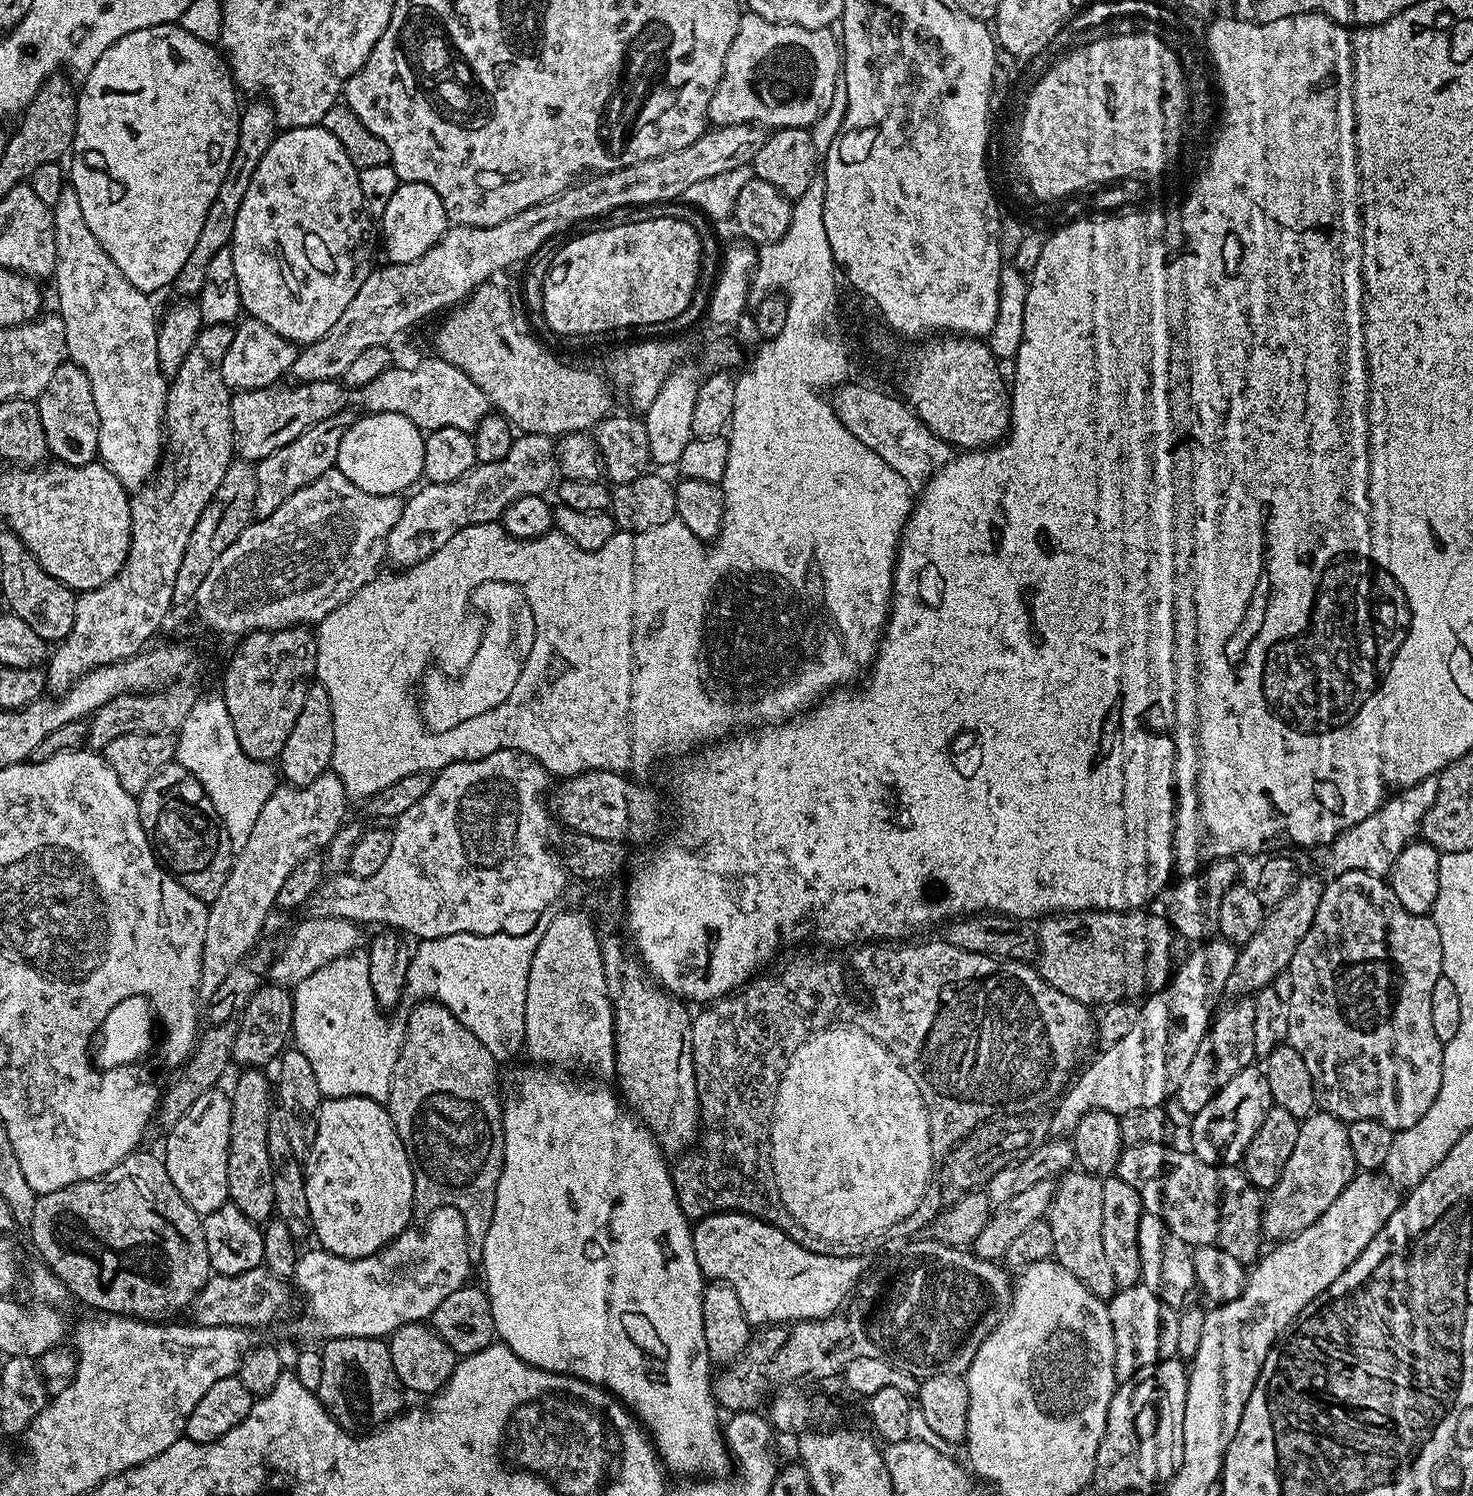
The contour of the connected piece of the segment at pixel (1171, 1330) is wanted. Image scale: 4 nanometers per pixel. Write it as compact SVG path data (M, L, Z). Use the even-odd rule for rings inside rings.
M1141 1282L1133 1288L1122 1288L1111 1300L1107 1301L1110 1326L1114 1332L1116 1347L1116 1378L1123 1382L1129 1380L1140 1368L1156 1364L1161 1358L1176 1356L1178 1346L1177 1309L1162 1301Z

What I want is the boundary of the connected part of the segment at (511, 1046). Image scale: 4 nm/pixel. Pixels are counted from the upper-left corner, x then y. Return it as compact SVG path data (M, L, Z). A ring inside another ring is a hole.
M537 926L526 930L521 936L505 932L489 936L463 932L421 940L415 945L417 948L414 948L408 961L407 995L436 1000L446 1006L446 1010L450 1010L450 1014L454 1014L454 1018L458 1018L458 1022L462 1022L462 1026L466 1026L466 1030L470 1030L470 1034L474 1034L474 1038L490 1050L492 1057L504 1062L518 1055L525 1047L526 982L530 982L530 962L534 962L534 950L538 950L543 933L543 927Z

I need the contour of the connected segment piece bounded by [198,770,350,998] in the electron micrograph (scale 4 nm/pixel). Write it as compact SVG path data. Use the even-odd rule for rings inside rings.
M329 770L314 778L305 788L295 786L278 786L266 798L266 806L258 814L254 822L254 830L250 830L250 838L246 838L246 846L242 846L235 853L232 869L226 878L226 886L218 894L218 898L208 904L208 921L206 922L206 938L202 942L202 958L200 959L200 986L199 995L210 998L226 974L234 970L234 966L241 963L257 947L256 939L268 920L268 915L276 908L276 895L282 890L282 882L290 878L290 870L298 866L308 856L317 855L327 849L328 844L336 837L337 830L345 823L344 811L348 808L350 797L344 789L336 773Z

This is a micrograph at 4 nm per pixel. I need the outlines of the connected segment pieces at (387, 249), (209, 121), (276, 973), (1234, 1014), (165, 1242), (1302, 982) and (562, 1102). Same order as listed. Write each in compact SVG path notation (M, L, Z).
M401 182L386 205L386 214L378 217L379 231L380 228L384 231L382 252L388 255L386 260L390 264L409 264L422 258L422 254L436 247L449 227L450 221L442 206L442 198L438 198L430 186L418 182Z
M175 23L159 24L158 26L150 26L149 28L139 28L130 34L126 34L122 38L118 38L118 42L114 42L114 46L110 46L105 50L104 56L98 58L98 62L94 62L94 66L89 70L87 76L83 77L82 83L79 85L78 95L76 98L76 133L74 134L74 142L72 143L72 151L70 153L70 161L72 160L72 172L70 168L70 187L78 194L78 202L82 202L82 215L86 218L86 226L90 226L90 230L94 234L94 238L98 238L98 242L102 246L102 250L106 250L106 254L112 256L114 266L118 266L118 270L122 270L125 278L131 282L138 290L149 294L156 294L159 288L164 288L173 283L176 279L176 272L182 270L186 258L190 258L190 250L198 243L198 234L202 230L202 222L206 222L206 210L210 210L210 202L214 202L214 194L218 194L218 184L222 182L222 178L226 178L226 170L230 170L230 158L234 158L234 150L238 146L238 126L240 125L240 114L242 111L241 101L236 101L238 97L238 89L232 83L232 74L228 71L225 57L213 45L207 44L194 38L192 34L187 32L185 28L177 27Z
M312 916L307 918L292 932L292 937L284 944L281 952L275 953L273 962L268 968L267 979L273 985L295 986L302 983L314 970L320 970L330 962L343 956L351 956L360 944L361 925L353 920L343 920L333 916Z
M1236 998L1228 1003L1215 1013L1208 1025L1208 1033L1202 1038L1198 1050L1194 1050L1194 1059L1190 1061L1186 1074L1182 1074L1182 1082L1178 1082L1176 1087L1174 1100L1175 1103L1180 1103L1185 1117L1197 1116L1202 1106L1214 1099L1222 1086L1226 1086L1226 1082L1234 1078L1234 1074L1238 1074L1243 1068L1253 1067L1257 1059L1254 1050L1254 1002L1251 998Z
M137 1150L130 1153L118 1166L106 1170L93 1180L83 1180L77 1184L66 1186L62 1190L54 1190L45 1196L37 1195L32 1204L32 1217L28 1220L28 1228L32 1231L32 1244L36 1247L36 1252L41 1256L43 1267L49 1268L52 1273L64 1283L73 1297L77 1296L84 1304L89 1304L92 1308L97 1308L97 1313L111 1314L113 1316L126 1316L138 1320L147 1320L149 1322L159 1321L161 1318L168 1318L171 1312L176 1312L179 1308L187 1309L195 1300L202 1286L208 1280L212 1267L210 1266L210 1254L206 1254L206 1238L204 1237L204 1226L201 1213L195 1212L178 1194L170 1174L166 1170L163 1159L152 1152Z
M1350 872L1333 876L1325 883L1322 902L1318 902L1318 914L1314 914L1314 922L1310 922L1306 938L1298 942L1298 950L1294 950L1294 958L1287 972L1292 979L1292 993L1287 1000L1290 1014L1287 1043L1291 1044L1294 1050L1298 1050L1298 1054L1302 1054L1302 1062L1306 1062L1306 1070L1310 1070L1317 1105L1331 1116L1336 1116L1345 1122L1358 1118L1374 1118L1396 1132L1414 1126L1414 1122L1418 1122L1418 1118L1422 1118L1422 1114L1430 1110L1442 1086L1445 1041L1440 1040L1438 1034L1434 1034L1434 1026L1430 1019L1430 994L1434 990L1434 982L1438 982L1438 978L1443 976L1444 967L1442 938L1431 915L1410 914L1410 910L1406 910L1406 906L1398 902L1398 897L1394 895L1394 890L1388 885L1387 879L1375 876L1374 873Z
M532 1066L532 1067L536 1067L536 1068L520 1068L520 1069L518 1069L518 1070L517 1070L517 1072L516 1072L516 1073L514 1073L514 1074L513 1074L513 1076L512 1076L512 1081L510 1081L510 1082L509 1082L509 1084L508 1084L508 1088L507 1088L507 1084L506 1084L506 1091L505 1091L505 1092L504 1092L504 1093L503 1093L503 1096L502 1096L502 1107L503 1107L503 1110L504 1110L504 1169L503 1169L503 1170L502 1170L502 1174L501 1174L501 1175L500 1175L500 1177L499 1177L499 1178L498 1178L498 1186L497 1186L497 1187L496 1187L496 1201L495 1201L495 1202L494 1202L494 1218L493 1218L493 1219L492 1219L492 1221L491 1221L491 1222L490 1222L490 1230L489 1230L489 1231L488 1231L488 1233L487 1233L487 1234L486 1234L486 1238L485 1238L485 1239L484 1239L484 1246L483 1246L483 1249L482 1249L482 1255L484 1255L484 1280L485 1280L485 1282L484 1282L484 1281L483 1281L483 1283L484 1283L484 1284L485 1284L485 1285L486 1285L486 1291L487 1291L487 1294L488 1294L488 1297L489 1297L489 1298L490 1298L490 1306L491 1306L491 1307L492 1307L492 1313L493 1313L493 1314L494 1314L494 1326L495 1326L495 1327L496 1327L496 1334L497 1334L497 1337L498 1337L498 1340L499 1340L499 1343L502 1343L502 1344L505 1344L505 1346L507 1346L507 1348L509 1348L509 1349L510 1349L510 1350L514 1350L514 1354L518 1354L518 1358L522 1358L522 1362L526 1362L526 1363L527 1363L527 1364L529 1364L529 1365L530 1365L530 1366L534 1366L534 1367L535 1367L535 1368L541 1368L541 1369L542 1369L542 1370L546 1370L546 1371L547 1371L547 1372L563 1372L563 1373L564 1373L564 1375L565 1375L565 1376L573 1376L573 1377L574 1377L574 1378L578 1378L578 1379L579 1379L579 1380L585 1380L585 1381L586 1381L586 1382L590 1382L590 1383L591 1383L591 1384L598 1384L598 1385L600 1385L600 1387L601 1387L601 1388L603 1388L603 1389L605 1389L605 1390L607 1390L607 1391L609 1391L609 1392L611 1392L611 1393L612 1393L612 1395L613 1395L613 1396L615 1396L615 1397L616 1397L616 1399L617 1399L617 1400L619 1400L619 1401L620 1401L620 1403L621 1403L621 1404L623 1404L623 1405L624 1405L624 1407L625 1407L625 1408L627 1408L627 1409L629 1409L629 1410L630 1410L630 1411L631 1411L631 1413L632 1413L632 1415L633 1415L633 1416L635 1416L635 1417L636 1417L636 1419L637 1419L637 1420L639 1420L639 1421L640 1421L640 1423L641 1423L641 1425L643 1425L643 1427L644 1427L644 1428L645 1428L645 1429L646 1429L646 1431L647 1431L647 1433L648 1433L648 1435L649 1435L649 1436L651 1436L651 1438L652 1438L652 1443L653 1443L653 1444L655 1444L655 1446L656 1446L656 1453L658 1453L658 1454L659 1454L659 1455L660 1455L660 1458L661 1458L661 1461L662 1461L662 1463L663 1463L663 1465L664 1465L664 1467L665 1467L665 1469L667 1469L667 1471L668 1471L668 1472L669 1472L669 1473L672 1473L672 1472L677 1472L677 1474L678 1474L678 1475L680 1475L680 1476L692 1476L692 1477L690 1477L690 1478L700 1478L700 1477L703 1477L703 1476L704 1476L704 1475L705 1475L705 1474L724 1474L724 1473L727 1473L727 1472L728 1472L728 1471L729 1471L729 1469L728 1469L728 1470L727 1470L727 1468L728 1468L728 1466L729 1466L729 1467L730 1467L730 1455L729 1455L729 1451L728 1451L728 1449L727 1449L727 1447L726 1447L726 1445L725 1445L725 1437L724 1437L724 1436L723 1436L723 1435L722 1435L722 1420L719 1420L719 1418L718 1418L718 1417L716 1417L716 1416L712 1416L712 1415L714 1415L714 1414L715 1414L715 1412L718 1412L718 1405L717 1405L717 1403L716 1403L716 1397L715 1397L715 1396L713 1396L713 1395L712 1395L712 1382L713 1382L713 1379L714 1379L714 1376L713 1376L713 1372L714 1372L714 1365L713 1365L713 1363L712 1363L712 1361L711 1361L711 1360L709 1360L709 1358L708 1358L708 1347L707 1347L707 1346L706 1346L706 1334L702 1334L702 1298L703 1298L703 1297L704 1297L704 1290L705 1290L705 1287L706 1287L706 1277L704 1277L704 1275L702 1275L702 1274L701 1274L701 1273L700 1273L700 1267L699 1267L699 1266L698 1266L698 1258L694 1258L694 1242L693 1242L693 1241L692 1241L692 1229L691 1229L691 1227L690 1227L690 1221L688 1221L688 1219L686 1219L686 1218L685 1218L685 1216L684 1216L684 1215L683 1215L683 1214L682 1214L682 1210L681 1210L681 1209L680 1209L680 1207L679 1207L679 1206L678 1206L678 1198L677 1198L677 1197L676 1197L676 1187L674 1187L674 1186L673 1186L673 1184L672 1184L672 1172L671 1172L671 1171L670 1171L670 1164L669 1164L669 1168L668 1168L668 1164L667 1164L667 1162L666 1162L666 1161L664 1161L664 1159L666 1159L666 1156L665 1156L665 1153L664 1153L664 1152L663 1152L663 1151L662 1151L662 1149L661 1149L661 1147L660 1147L660 1145L659 1145L659 1144L657 1144L657 1143L656 1143L656 1140L655 1140L655 1139L654 1139L654 1138L653 1138L653 1137L652 1137L652 1131L651 1131L651 1130L649 1130L649 1129L648 1129L648 1128L647 1128L647 1127L646 1127L646 1126L645 1126L645 1124L641 1124L641 1123L640 1123L640 1121L639 1121L639 1119L637 1119L637 1117L636 1117L636 1116L635 1116L635 1115L633 1115L633 1113L632 1113L632 1112L631 1112L631 1111L629 1111L629 1109L628 1109L628 1108L627 1108L627 1107L625 1107L625 1105L624 1105L624 1104L623 1104L623 1103L622 1103L622 1100L621 1100L621 1097L620 1097L620 1096L619 1096L619 1095L617 1095L617 1093L616 1093L616 1092L615 1092L615 1091L613 1091L613 1089L612 1089L612 1092L613 1092L613 1093L612 1093L612 1092L611 1092L611 1090L610 1090L610 1089L608 1089L608 1088L595 1088L595 1086L594 1086L594 1085L592 1085L592 1084L575 1084L575 1082L574 1082L574 1081L572 1081L572 1080L559 1080L559 1078L558 1078L558 1077L556 1077L556 1076L555 1076L555 1074L554 1074L554 1073L552 1073L552 1072L555 1072L555 1071L552 1071L552 1070L549 1070L549 1069L548 1069L548 1068L547 1068L547 1067L544 1067L544 1066Z

